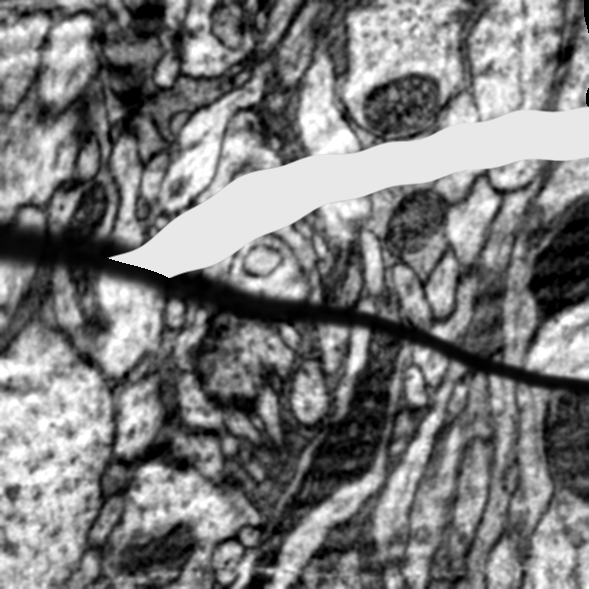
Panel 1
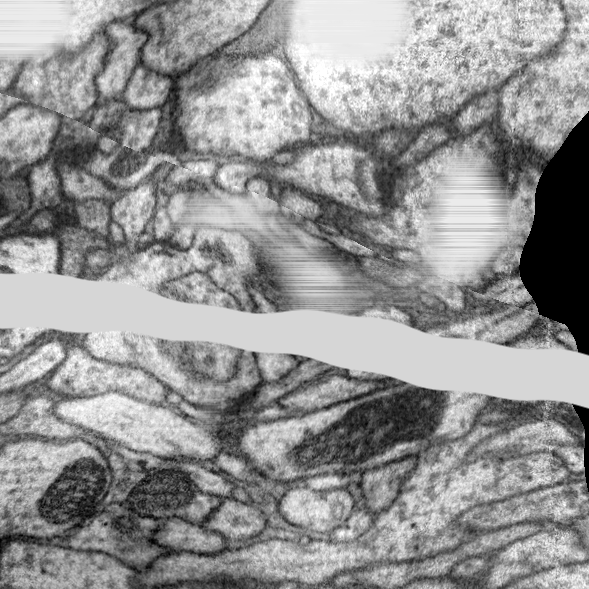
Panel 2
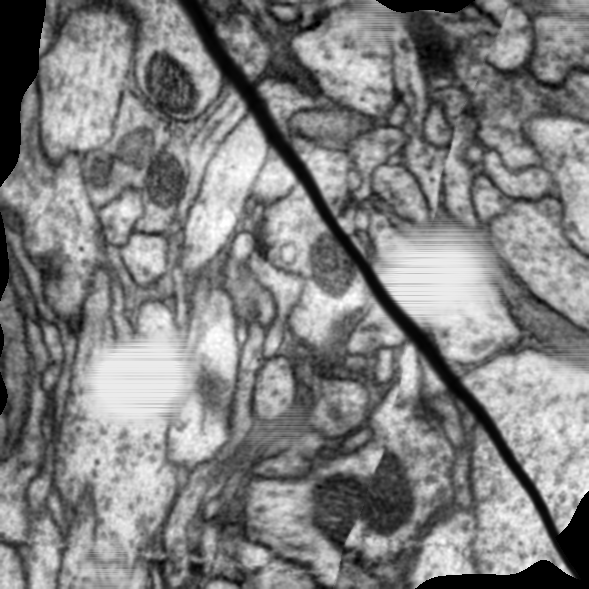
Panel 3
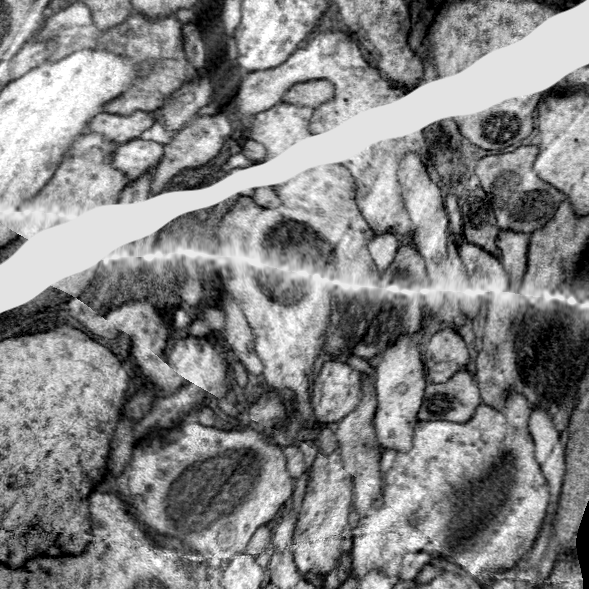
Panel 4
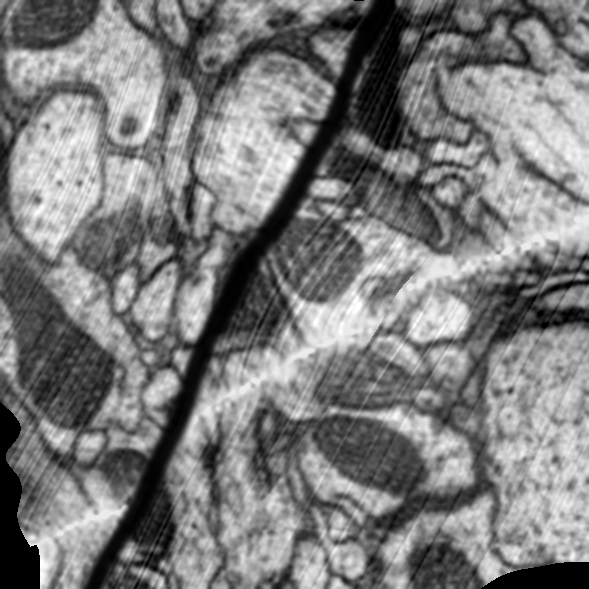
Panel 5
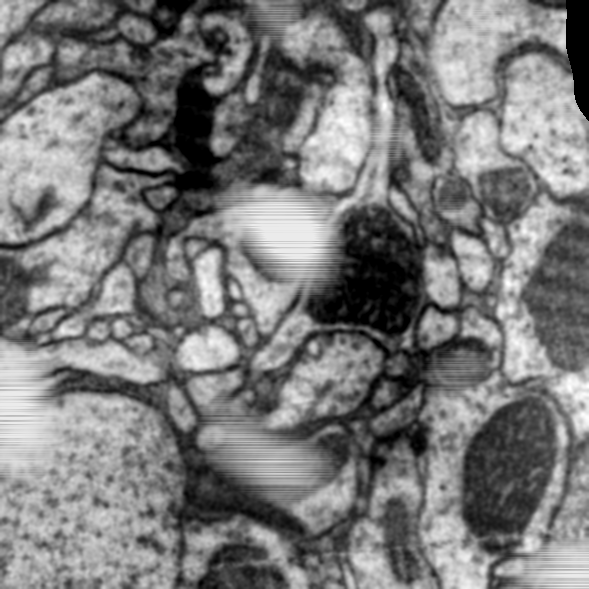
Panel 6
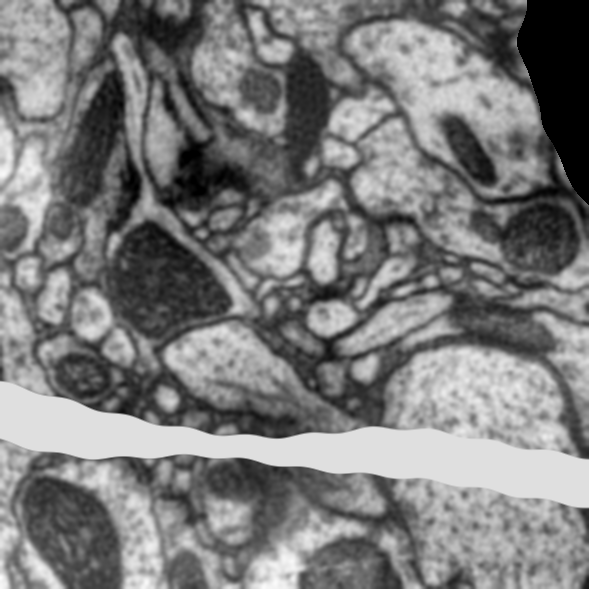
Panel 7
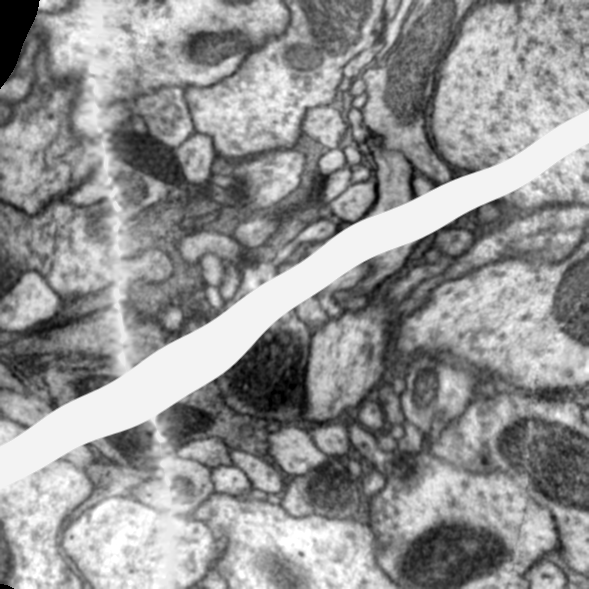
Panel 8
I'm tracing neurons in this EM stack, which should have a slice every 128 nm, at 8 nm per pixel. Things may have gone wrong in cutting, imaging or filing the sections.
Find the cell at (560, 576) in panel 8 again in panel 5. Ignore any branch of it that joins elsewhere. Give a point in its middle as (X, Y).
(148, 576)

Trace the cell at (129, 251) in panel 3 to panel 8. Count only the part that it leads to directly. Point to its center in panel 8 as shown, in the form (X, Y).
(262, 474)

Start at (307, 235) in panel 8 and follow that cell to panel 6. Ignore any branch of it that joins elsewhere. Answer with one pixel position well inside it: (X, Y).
(245, 327)

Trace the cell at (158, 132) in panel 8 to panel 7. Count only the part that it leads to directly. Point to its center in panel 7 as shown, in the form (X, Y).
(353, 116)

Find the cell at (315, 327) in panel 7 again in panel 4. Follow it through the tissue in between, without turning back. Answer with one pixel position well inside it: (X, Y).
(197, 374)

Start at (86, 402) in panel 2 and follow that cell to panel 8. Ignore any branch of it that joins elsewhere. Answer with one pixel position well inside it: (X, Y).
(294, 449)

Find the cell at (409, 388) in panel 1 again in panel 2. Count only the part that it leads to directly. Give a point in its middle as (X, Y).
(321, 482)

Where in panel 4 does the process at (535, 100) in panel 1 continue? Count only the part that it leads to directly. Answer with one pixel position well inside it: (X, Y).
(583, 147)

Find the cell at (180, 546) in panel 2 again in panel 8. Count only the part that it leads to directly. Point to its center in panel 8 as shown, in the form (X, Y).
(230, 479)

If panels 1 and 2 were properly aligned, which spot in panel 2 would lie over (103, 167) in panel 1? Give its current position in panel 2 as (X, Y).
(109, 160)

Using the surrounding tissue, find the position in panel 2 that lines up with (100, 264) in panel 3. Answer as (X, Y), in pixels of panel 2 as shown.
(259, 559)

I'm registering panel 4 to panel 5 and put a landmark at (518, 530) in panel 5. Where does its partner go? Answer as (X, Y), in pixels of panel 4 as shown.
(76, 519)

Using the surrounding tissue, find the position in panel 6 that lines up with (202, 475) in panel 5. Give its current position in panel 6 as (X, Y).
(433, 464)

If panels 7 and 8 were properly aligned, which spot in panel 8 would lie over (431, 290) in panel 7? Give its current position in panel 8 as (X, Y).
(367, 115)

